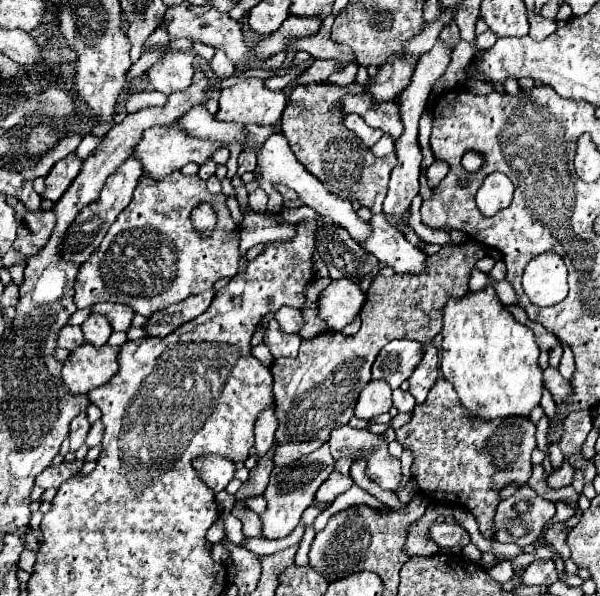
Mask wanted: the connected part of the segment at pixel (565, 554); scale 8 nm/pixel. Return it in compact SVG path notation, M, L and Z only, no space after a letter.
M554 518L554 522L552 522L552 526L550 526L550 530L546 532L546 538L552 538L552 546L560 552L560 556L562 556L562 560L566 562L566 560L570 560L570 548L566 546L566 530L564 530L564 526L562 526L562 522L560 522L562 518Z

